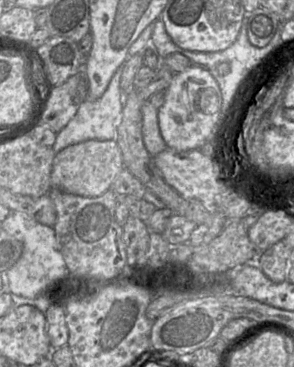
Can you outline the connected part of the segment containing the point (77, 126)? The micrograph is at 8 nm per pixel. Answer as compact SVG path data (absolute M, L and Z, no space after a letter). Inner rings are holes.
M123 64L114 73L106 91L97 100L88 100L80 105L77 113L67 125L57 133L56 141L52 146L55 154L62 149L87 140L116 140L118 126L122 119L124 93L120 87L120 80L123 73Z

